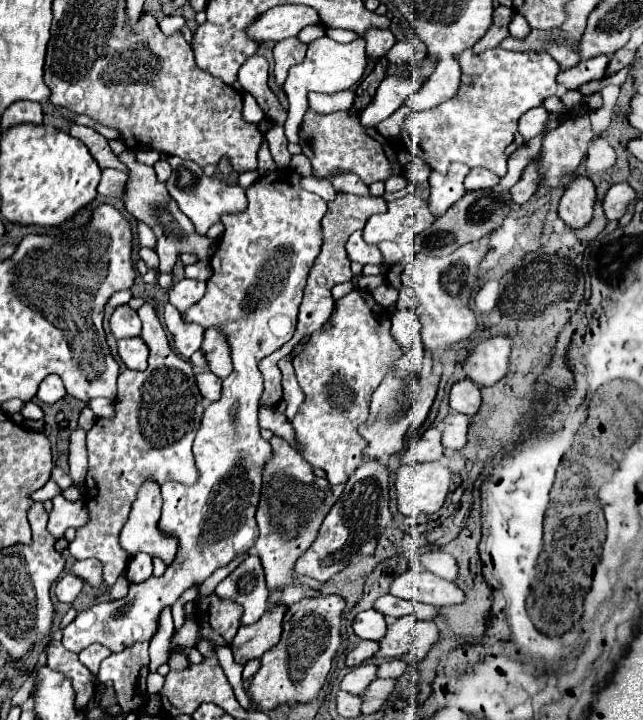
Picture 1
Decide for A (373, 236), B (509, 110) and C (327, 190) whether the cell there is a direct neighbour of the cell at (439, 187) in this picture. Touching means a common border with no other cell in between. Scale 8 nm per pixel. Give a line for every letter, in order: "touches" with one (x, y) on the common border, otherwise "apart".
A: touches (429, 207)
B: touches (449, 166)
C: apart

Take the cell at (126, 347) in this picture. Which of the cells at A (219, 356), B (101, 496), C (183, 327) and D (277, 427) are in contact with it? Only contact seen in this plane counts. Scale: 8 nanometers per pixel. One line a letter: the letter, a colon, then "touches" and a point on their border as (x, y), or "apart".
A: apart
B: touches (147, 356)
C: apart
D: apart

